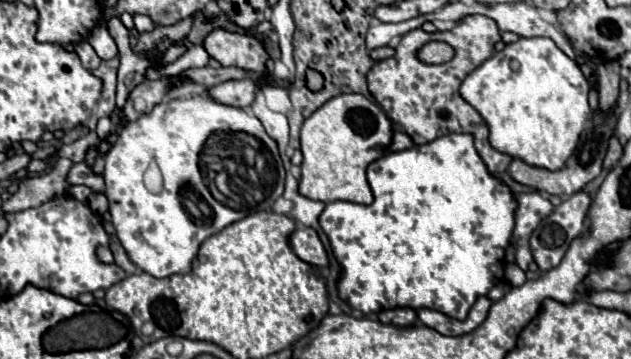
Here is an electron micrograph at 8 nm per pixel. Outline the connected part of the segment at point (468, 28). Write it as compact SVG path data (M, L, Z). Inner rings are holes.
M466 16L462 18L452 30L448 32L424 32L422 28L408 32L402 36L400 44L396 46L394 56L380 60L374 64L374 68L368 72L368 88L376 102L386 110L386 116L392 120L394 128L396 124L402 124L404 132L412 138L416 146L432 142L434 138L446 136L450 132L464 132L474 136L474 146L484 160L486 168L496 174L504 172L512 158L508 154L500 154L494 150L488 142L488 126L484 124L482 116L462 100L458 94L458 88L462 80L476 70L482 62L492 58L494 54L494 44L500 40L500 30L492 18L486 16ZM432 40L442 40L448 42L454 48L454 58L444 64L424 64L418 60L418 50L432 42Z

